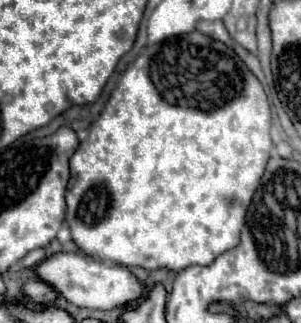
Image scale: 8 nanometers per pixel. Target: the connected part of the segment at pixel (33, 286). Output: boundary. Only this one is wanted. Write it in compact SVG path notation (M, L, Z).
M32 279L24 285L24 293L34 301L34 303L40 303L40 305L50 305L56 297L56 293L52 291L50 285L42 283L40 279Z

